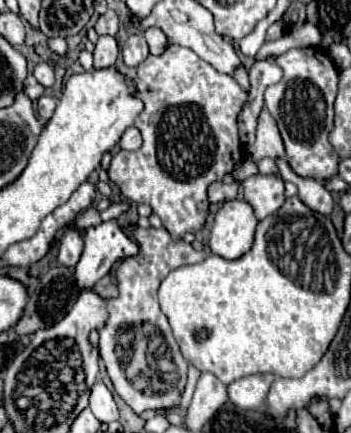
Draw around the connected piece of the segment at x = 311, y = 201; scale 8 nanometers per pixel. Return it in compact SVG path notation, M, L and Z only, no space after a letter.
M283 157L275 159L277 167L279 167L279 173L285 181L291 181L297 185L299 189L299 199L313 211L321 213L321 215L329 215L331 209L333 209L333 199L331 199L331 193L325 189L325 185L317 179L305 179L305 177L299 177L291 171L291 167L287 165L287 161Z

